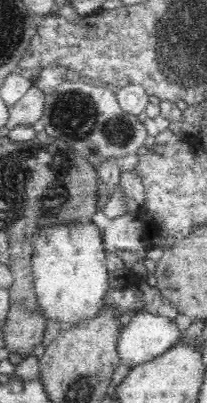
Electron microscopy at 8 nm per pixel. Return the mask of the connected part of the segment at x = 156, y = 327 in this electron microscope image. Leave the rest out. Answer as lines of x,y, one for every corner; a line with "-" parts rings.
141,312
121,330
117,350
121,363
132,368
163,355
182,340
182,332
173,319

